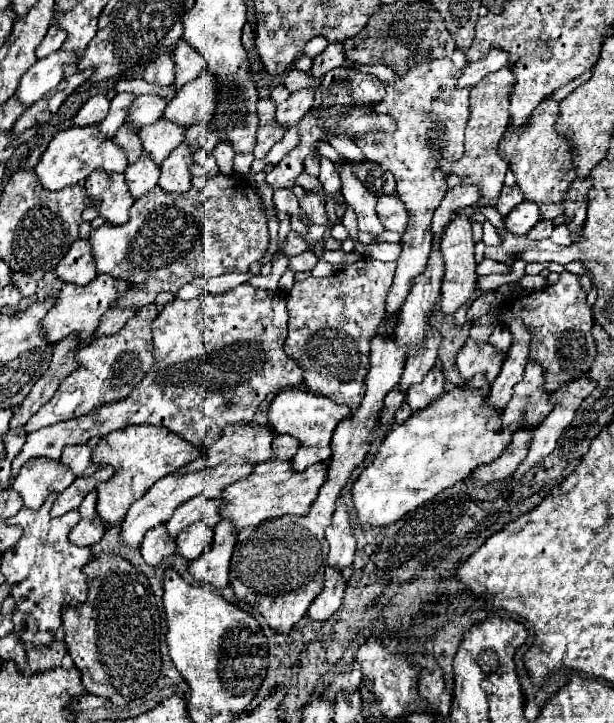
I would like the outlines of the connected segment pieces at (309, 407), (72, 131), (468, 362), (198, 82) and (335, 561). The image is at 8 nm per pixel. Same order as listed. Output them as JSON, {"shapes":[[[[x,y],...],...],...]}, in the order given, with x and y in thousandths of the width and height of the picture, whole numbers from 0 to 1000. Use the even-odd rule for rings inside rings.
{"shapes":[[[[472,537],[456,542],[436,564],[436,589],[443,592],[446,600],[472,600],[479,606],[485,606],[489,617],[482,631],[476,633],[476,647],[482,653],[492,653],[498,645],[505,642],[518,642],[518,639],[531,639],[537,636],[537,606],[541,598],[547,592],[547,586],[570,575],[570,564],[560,559],[547,559],[537,550],[524,550],[515,545],[502,545],[498,539],[489,537]]],[[[121,174],[111,180],[94,183],[75,210],[68,213],[65,224],[55,230],[55,243],[62,246],[62,254],[75,263],[101,263],[107,257],[137,252],[140,243],[150,235],[173,235],[173,238],[202,238],[205,235],[205,216],[195,207],[192,199],[186,199],[182,194],[166,194],[160,188],[160,177],[156,174]]],[[[759,473],[746,492],[743,492],[743,503],[746,503],[746,512],[749,512],[749,520],[756,526],[756,531],[765,531],[772,526],[775,517],[788,517],[795,531],[805,528],[805,520],[811,520],[811,512],[814,512],[814,503],[824,492],[808,487],[798,473]]],[[[329,97],[309,119],[290,124],[264,163],[306,177],[322,169],[342,169],[342,158],[349,158],[349,113],[342,113],[336,97]]],[[[550,700],[541,714],[541,725],[531,730],[531,747],[537,752],[534,761],[534,783],[560,788],[573,783],[580,747],[567,722],[564,700]]]]}

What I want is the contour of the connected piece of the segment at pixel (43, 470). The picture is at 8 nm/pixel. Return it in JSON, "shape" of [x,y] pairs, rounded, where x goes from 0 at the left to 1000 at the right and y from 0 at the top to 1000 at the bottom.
{"shape":[[[42,639],[20,675],[33,683],[42,703],[62,705],[85,680],[98,683],[117,667],[121,658],[114,658],[114,650],[104,650],[94,639]]]}

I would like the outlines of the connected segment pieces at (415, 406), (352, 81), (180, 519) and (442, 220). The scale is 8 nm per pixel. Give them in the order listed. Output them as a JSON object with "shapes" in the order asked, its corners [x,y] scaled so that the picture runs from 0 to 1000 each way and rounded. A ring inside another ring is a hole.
{"shapes":[[[[704,509],[700,517],[694,517],[694,523],[681,534],[671,534],[664,539],[661,556],[668,559],[671,567],[691,567],[720,545],[723,545],[723,523],[720,517],[713,517],[713,509]]],[[[554,91],[528,102],[524,113],[511,122],[511,144],[502,152],[502,158],[485,172],[489,196],[485,202],[459,219],[456,227],[446,230],[443,238],[433,241],[433,252],[443,260],[472,260],[479,257],[479,249],[485,241],[495,238],[495,221],[518,207],[518,196],[534,196],[541,188],[570,188],[573,194],[583,188],[596,188],[612,180],[638,183],[642,166],[635,166],[629,158],[609,155],[609,144],[622,138],[629,130],[629,116],[616,111],[606,102],[586,100],[580,91]]],[[[329,683],[319,686],[319,689],[313,689],[313,692],[306,692],[306,694],[300,694],[300,697],[293,697],[293,700],[283,705],[280,716],[270,722],[270,736],[274,736],[274,741],[277,741],[277,744],[287,744],[290,736],[300,733],[303,728],[349,714],[358,697],[362,697],[358,692],[342,692],[342,689],[329,686]]],[[[743,257],[743,260],[736,260],[723,271],[720,282],[713,285],[713,290],[707,293],[700,321],[704,324],[720,324],[723,315],[733,310],[736,299],[746,296],[743,290],[762,288],[762,285],[775,282],[775,277],[779,277],[779,263],[772,263],[772,257]]]]}

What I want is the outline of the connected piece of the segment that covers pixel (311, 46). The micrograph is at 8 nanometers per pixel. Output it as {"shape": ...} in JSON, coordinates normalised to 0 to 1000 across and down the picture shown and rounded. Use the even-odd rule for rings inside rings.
{"shape":[[[511,50],[511,53],[505,53],[505,55],[498,58],[498,64],[495,64],[495,75],[505,77],[505,80],[511,80],[511,77],[518,77],[524,69],[531,69],[534,61],[537,61],[537,58],[534,58],[531,53],[524,53],[524,50]]]}

